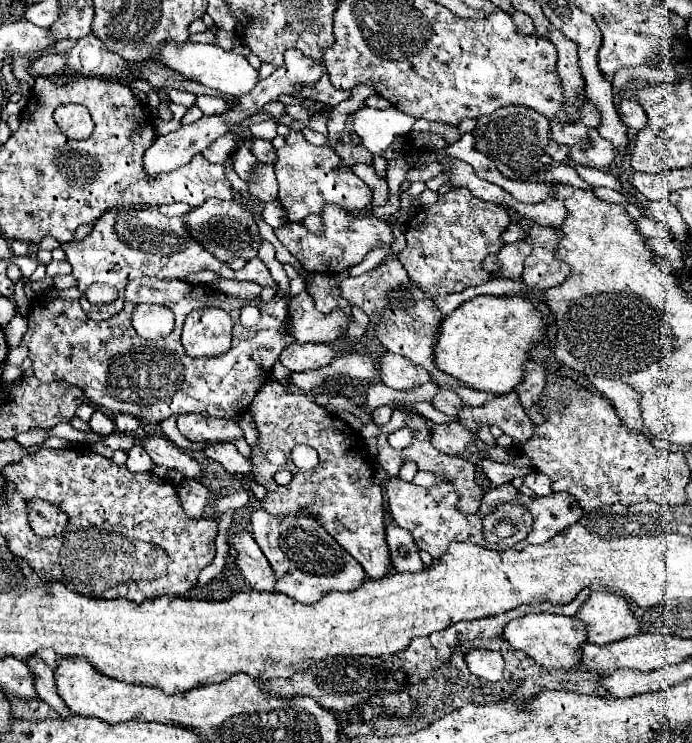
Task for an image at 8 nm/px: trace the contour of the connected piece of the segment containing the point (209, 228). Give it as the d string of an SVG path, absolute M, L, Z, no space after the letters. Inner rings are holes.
M208 199L204 205L196 207L190 211L186 217L186 225L190 227L190 235L210 249L220 261L228 261L232 257L242 257L242 259L254 259L260 249L260 233L254 217L248 213L248 209L238 203L238 201L218 201L218 199Z

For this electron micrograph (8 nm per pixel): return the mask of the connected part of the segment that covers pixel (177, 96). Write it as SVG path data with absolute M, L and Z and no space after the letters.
M166 89L166 91L168 91L168 95L170 95L170 99L172 99L174 103L180 103L180 105L184 105L184 107L192 107L192 105L194 105L194 99L196 99L196 95L178 93L178 91L172 91L172 89Z

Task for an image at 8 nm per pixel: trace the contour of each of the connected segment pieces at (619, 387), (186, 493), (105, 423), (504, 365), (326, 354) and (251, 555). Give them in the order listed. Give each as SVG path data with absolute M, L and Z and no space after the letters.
M590 377L590 383L614 405L616 415L624 421L626 427L638 429L638 425L642 423L640 393L632 385L606 377Z
M184 481L182 485L178 485L178 493L180 493L182 507L186 509L186 513L194 519L202 519L204 507L208 499L212 497L212 491L198 481Z
M96 409L96 413L90 419L90 429L94 433L100 433L100 435L110 435L114 431L114 423L112 423L112 419L104 411Z
M478 295L442 319L434 363L472 389L504 395L522 383L530 351L546 339L546 329L542 311L528 297Z
M306 343L306 345L288 345L282 355L280 363L288 367L292 373L302 373L302 371L314 371L330 365L338 357L338 351L332 349L330 345L324 343Z
M248 531L236 533L232 545L238 549L238 567L246 577L246 581L256 591L274 593L276 591L274 569L270 569L270 563L266 561L266 557L262 557L262 549L258 549L254 537L250 537Z

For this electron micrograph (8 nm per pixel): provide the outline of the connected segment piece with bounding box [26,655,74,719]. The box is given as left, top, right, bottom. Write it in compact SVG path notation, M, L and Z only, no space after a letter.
M36 655L28 657L26 663L32 667L34 675L36 675L36 691L40 695L40 699L44 699L56 713L60 713L64 719L74 717L74 713L68 709L68 705L62 701L62 697L56 691L56 681L54 681L54 669L48 667L46 663L42 663Z

